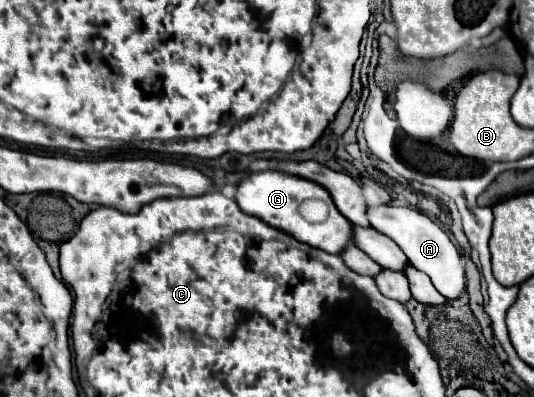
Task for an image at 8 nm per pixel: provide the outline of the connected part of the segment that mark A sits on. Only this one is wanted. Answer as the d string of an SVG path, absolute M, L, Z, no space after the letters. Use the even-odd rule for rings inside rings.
M370 206L368 208L368 220L370 220L372 228L376 228L378 232L392 238L406 252L406 256L408 256L408 260L414 268L418 268L418 270L422 270L424 274L430 276L432 284L436 286L436 290L444 298L456 300L464 294L466 274L464 274L462 256L456 250L456 246L452 244L450 236L436 222L432 222L426 214L422 214L420 210L414 210L414 208Z

